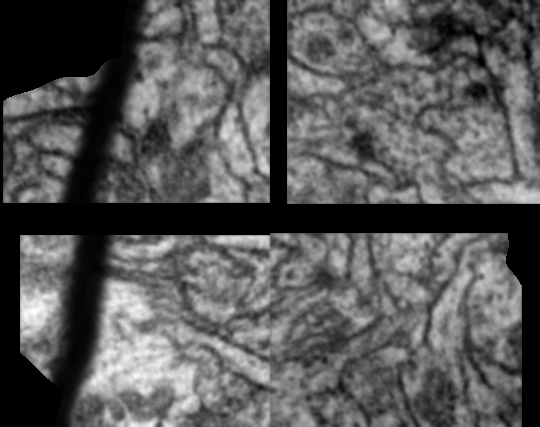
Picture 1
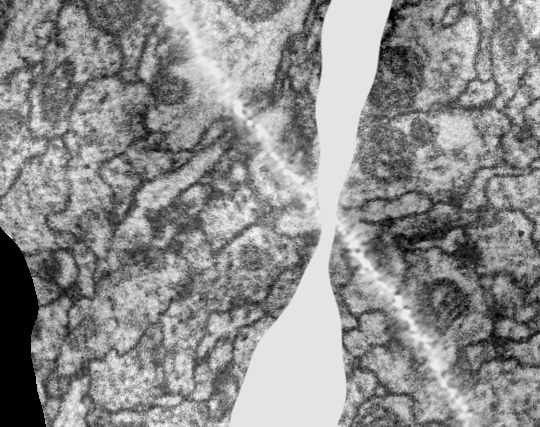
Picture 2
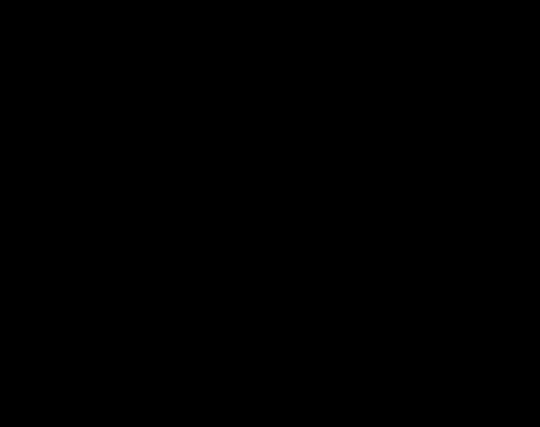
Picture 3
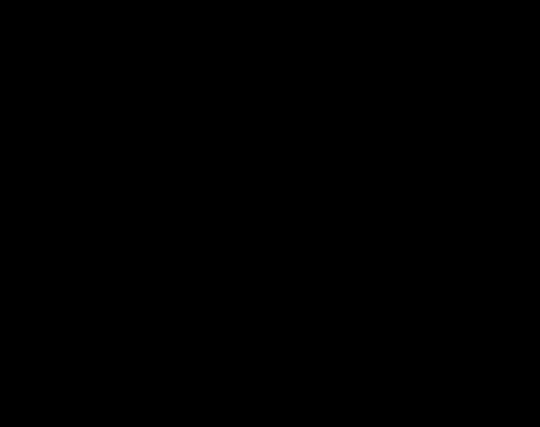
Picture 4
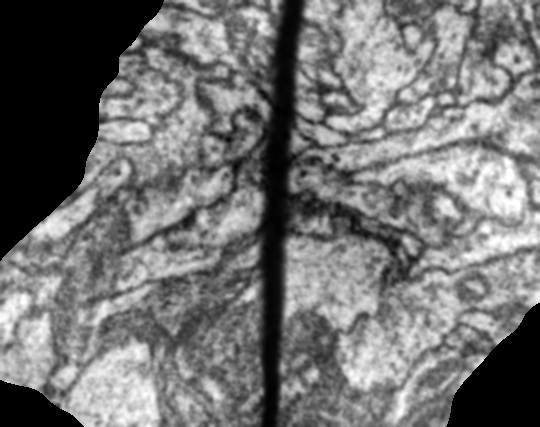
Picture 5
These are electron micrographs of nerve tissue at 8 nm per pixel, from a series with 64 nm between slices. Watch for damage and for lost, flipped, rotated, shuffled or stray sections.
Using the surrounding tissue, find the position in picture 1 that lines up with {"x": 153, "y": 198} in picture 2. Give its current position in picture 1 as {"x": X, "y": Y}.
{"x": 293, "y": 141}

